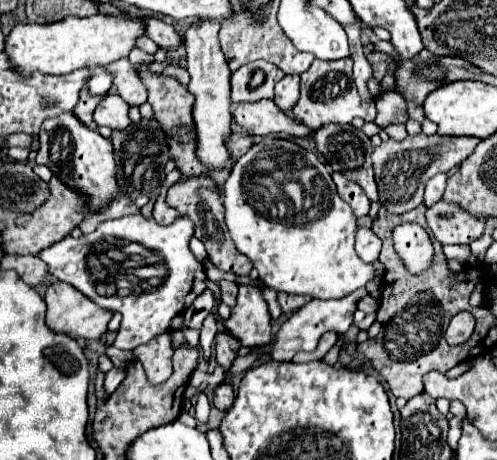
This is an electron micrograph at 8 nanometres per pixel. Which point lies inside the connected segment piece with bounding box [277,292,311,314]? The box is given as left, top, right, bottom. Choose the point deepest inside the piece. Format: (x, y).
(288, 303)

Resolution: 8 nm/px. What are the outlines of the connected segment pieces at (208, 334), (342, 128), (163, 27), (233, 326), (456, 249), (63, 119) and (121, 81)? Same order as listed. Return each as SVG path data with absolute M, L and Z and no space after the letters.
M215 312L209 314L203 322L203 328L201 328L201 340L199 340L199 346L203 348L203 360L209 362L211 358L211 344L213 344L213 338L217 334L217 318L215 318Z
M325 124L319 130L313 132L317 150L331 162L331 168L339 174L343 174L347 180L359 184L363 188L363 192L371 198L371 200L379 200L377 198L377 186L373 180L373 168L371 168L371 152L373 152L373 144L369 140L369 136L363 134L363 130L351 126L351 124Z
M151 16L141 18L141 22L143 22L143 26L145 26L145 34L147 34L157 46L163 46L163 48L167 48L167 50L179 46L181 38L179 38L179 34L175 32L175 28L173 28L171 24L167 24L167 22L159 20L159 18L151 18Z
M239 284L237 306L233 308L231 318L225 322L225 328L237 336L243 346L271 342L271 316L261 286Z
M457 244L457 246L443 246L445 248L445 256L449 260L459 260L459 262L467 262L467 258L471 256L471 248L467 244Z
M73 112L59 114L55 118L47 118L41 124L39 132L39 152L37 164L49 166L55 176L59 176L67 186L73 186L77 192L89 196L89 208L97 210L103 208L117 192L115 180L115 156L111 140L103 138L97 130L85 126Z
M119 58L117 62L103 66L103 70L113 76L113 86L127 104L141 106L147 100L147 90L135 72L135 66L127 58Z

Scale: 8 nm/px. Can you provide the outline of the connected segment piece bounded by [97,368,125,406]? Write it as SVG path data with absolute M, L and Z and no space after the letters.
M113 368L113 370L107 372L107 376L105 376L105 398L99 398L97 400L97 406L101 406L107 400L107 396L115 392L115 388L121 384L123 378L125 378L125 372L119 370L119 368Z

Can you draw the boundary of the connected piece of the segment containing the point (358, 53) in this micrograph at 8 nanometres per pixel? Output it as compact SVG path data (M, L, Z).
M345 26L345 30L347 30L347 36L349 36L355 86L357 86L357 90L359 90L363 100L373 100L373 96L371 96L371 92L367 88L367 82L373 76L373 70L371 70L371 64L367 62L367 58L365 58L365 52L363 52L363 42L359 38L361 36L359 26Z

